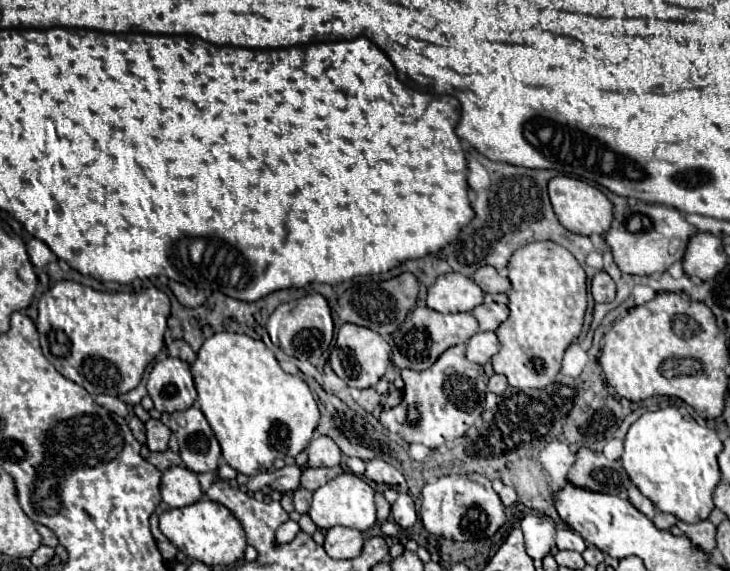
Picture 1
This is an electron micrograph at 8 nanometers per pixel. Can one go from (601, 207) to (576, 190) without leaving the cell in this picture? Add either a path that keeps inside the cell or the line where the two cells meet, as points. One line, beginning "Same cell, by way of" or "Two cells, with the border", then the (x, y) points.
Same cell, by way of (590, 197)

